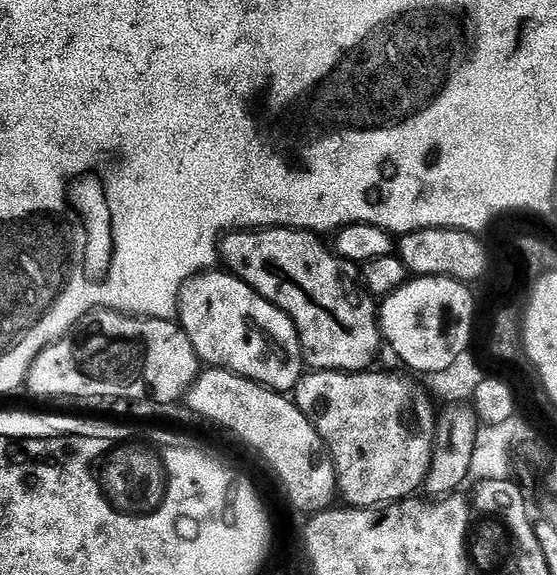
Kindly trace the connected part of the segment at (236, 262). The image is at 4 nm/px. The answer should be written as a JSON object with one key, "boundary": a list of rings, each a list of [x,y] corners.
{"boundary":[[[305,229],[230,231],[217,242],[216,253],[225,268],[264,299],[287,313],[302,348],[303,362],[311,370],[337,369],[356,373],[371,368],[378,344],[383,344],[376,305],[356,284],[347,262],[322,246],[319,234]]]}

